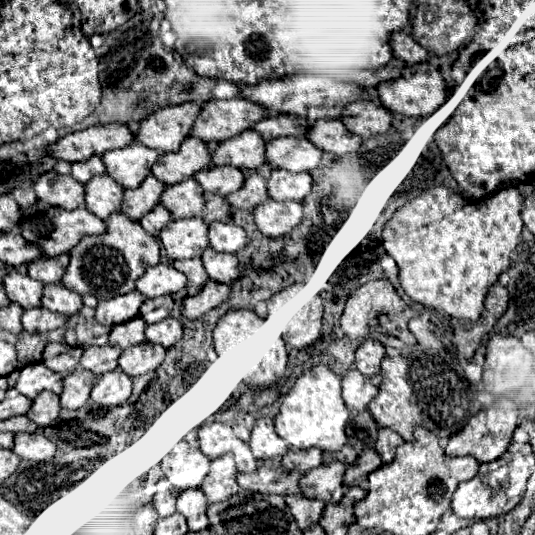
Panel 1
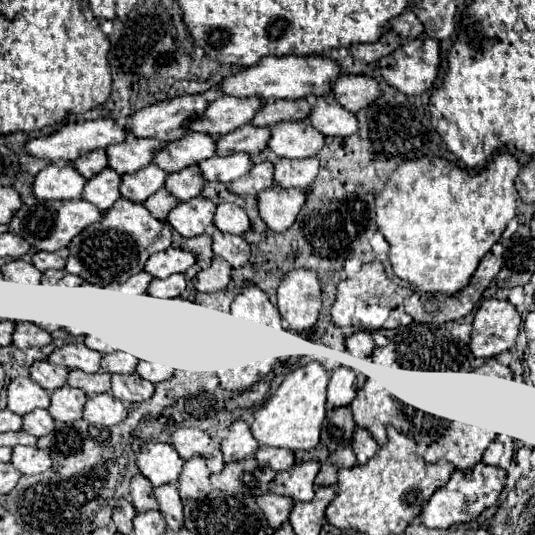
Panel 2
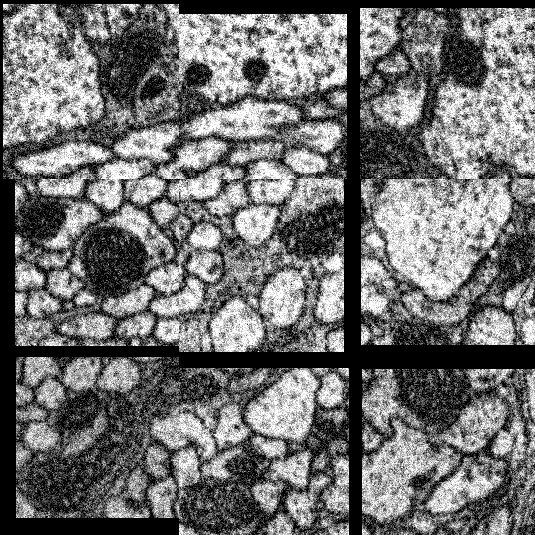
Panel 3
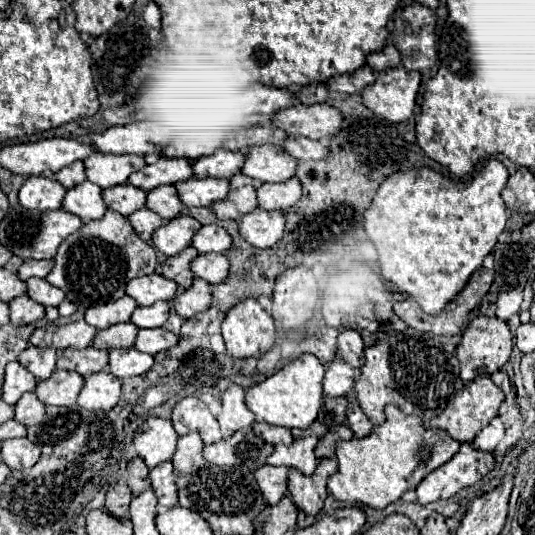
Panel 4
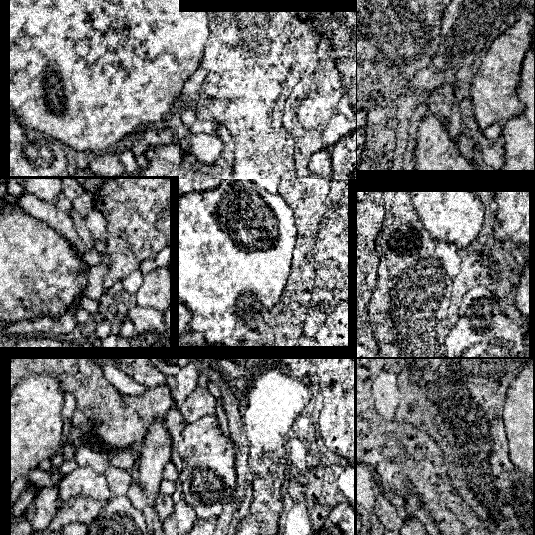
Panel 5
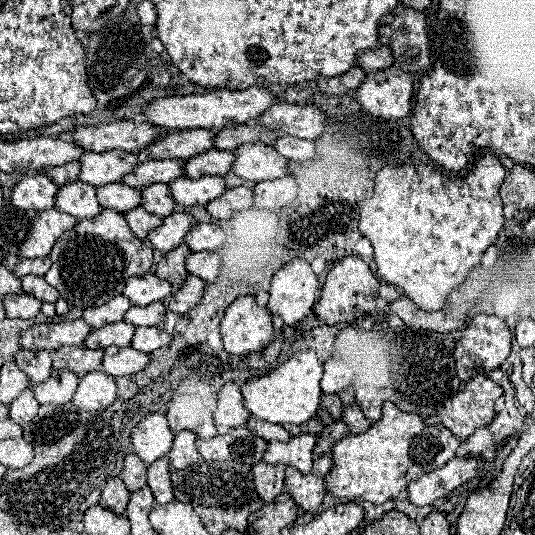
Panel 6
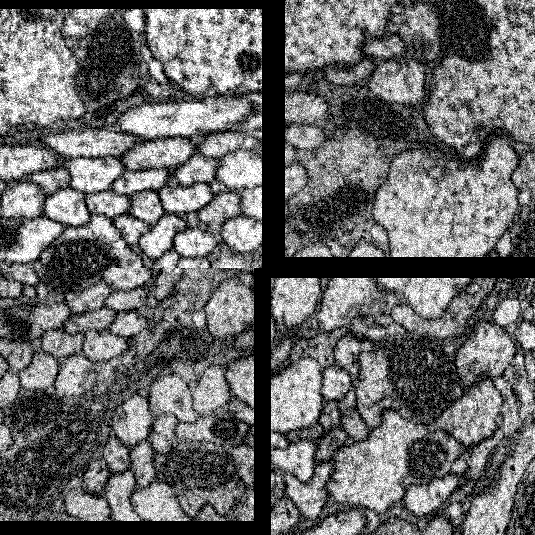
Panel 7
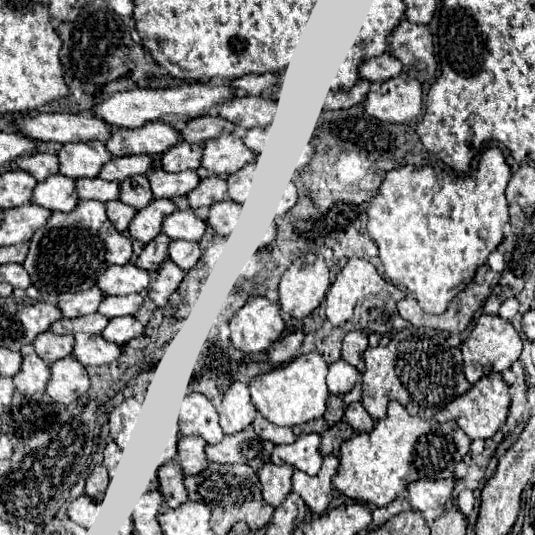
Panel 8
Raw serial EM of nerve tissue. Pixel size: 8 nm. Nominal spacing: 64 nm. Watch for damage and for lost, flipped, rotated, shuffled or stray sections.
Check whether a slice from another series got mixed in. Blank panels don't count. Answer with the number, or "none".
5

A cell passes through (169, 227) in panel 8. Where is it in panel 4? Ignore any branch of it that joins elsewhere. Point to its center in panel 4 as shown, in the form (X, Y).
(212, 239)

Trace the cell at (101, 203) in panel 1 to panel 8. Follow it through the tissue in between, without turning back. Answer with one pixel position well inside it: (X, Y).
(60, 193)

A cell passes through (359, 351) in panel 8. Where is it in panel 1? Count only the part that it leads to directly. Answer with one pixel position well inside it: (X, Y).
(368, 356)

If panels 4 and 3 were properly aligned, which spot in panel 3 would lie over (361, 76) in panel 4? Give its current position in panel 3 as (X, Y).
(364, 83)

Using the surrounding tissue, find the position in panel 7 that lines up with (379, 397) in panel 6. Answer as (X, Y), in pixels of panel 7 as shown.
(382, 407)

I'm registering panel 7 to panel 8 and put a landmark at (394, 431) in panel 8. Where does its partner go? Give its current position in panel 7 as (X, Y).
(386, 435)

